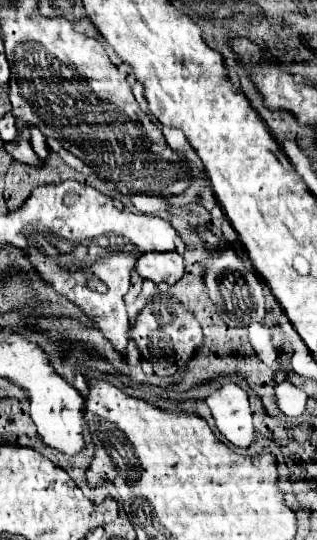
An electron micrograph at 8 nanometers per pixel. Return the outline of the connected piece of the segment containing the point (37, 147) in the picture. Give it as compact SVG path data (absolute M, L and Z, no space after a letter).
M31 128L31 144L33 144L35 154L37 154L41 160L45 160L45 158L49 156L49 142L47 142L47 138L43 136L41 132L37 132L35 128Z

